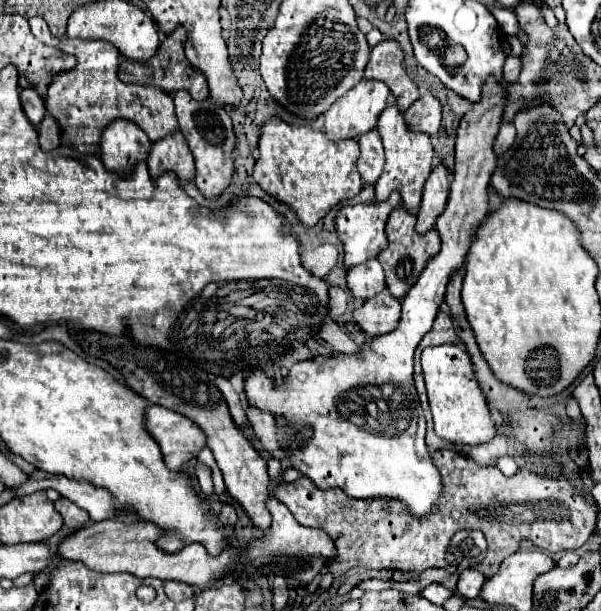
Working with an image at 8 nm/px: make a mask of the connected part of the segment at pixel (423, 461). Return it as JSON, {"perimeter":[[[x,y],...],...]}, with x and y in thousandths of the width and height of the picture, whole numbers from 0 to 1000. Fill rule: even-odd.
{"perimeter":[[[812,126],[802,136],[802,162],[789,169],[785,182],[779,182],[765,205],[759,221],[759,273],[752,286],[752,309],[745,322],[742,345],[729,355],[725,375],[735,388],[735,408],[709,440],[702,444],[692,466],[679,476],[679,483],[669,489],[669,512],[662,535],[636,552],[609,558],[592,581],[526,581],[519,588],[499,591],[483,601],[483,610],[469,627],[453,624],[439,607],[423,607],[409,617],[406,627],[406,646],[416,666],[429,666],[459,686],[473,689],[483,702],[483,761],[496,768],[502,777],[509,777],[529,800],[549,800],[566,797],[579,813],[589,817],[612,817],[612,813],[649,813],[666,817],[676,823],[686,843],[712,843],[715,833],[729,823],[729,813],[735,807],[732,774],[722,764],[709,725],[709,686],[705,673],[699,666],[699,653],[689,633],[689,574],[702,552],[719,538],[719,529],[729,516],[729,502],[739,493],[742,466],[749,460],[749,450],[769,434],[775,424],[782,391],[789,391],[789,372],[799,368],[799,362],[812,349],[812,300],[825,273],[825,250],[822,250],[822,227],[832,211],[832,198],[839,188],[842,172],[842,133]],[[516,699],[519,715],[502,718],[499,702]]]}

